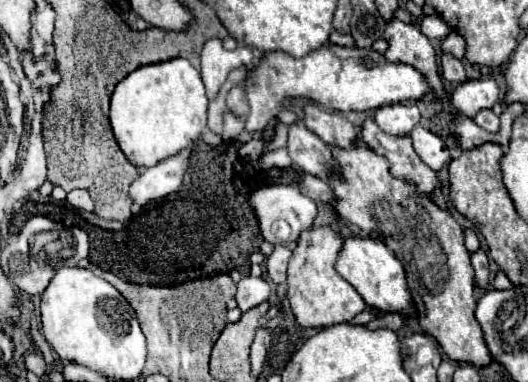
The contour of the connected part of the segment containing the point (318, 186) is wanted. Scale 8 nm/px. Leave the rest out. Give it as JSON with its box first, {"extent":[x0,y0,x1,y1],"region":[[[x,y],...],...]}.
{"extent":[300,175,334,203],"region":[[[304,175],[302,183],[300,183],[302,193],[306,193],[310,199],[314,201],[324,201],[324,203],[334,203],[334,191],[330,189],[330,185],[318,177],[312,175]]]}

